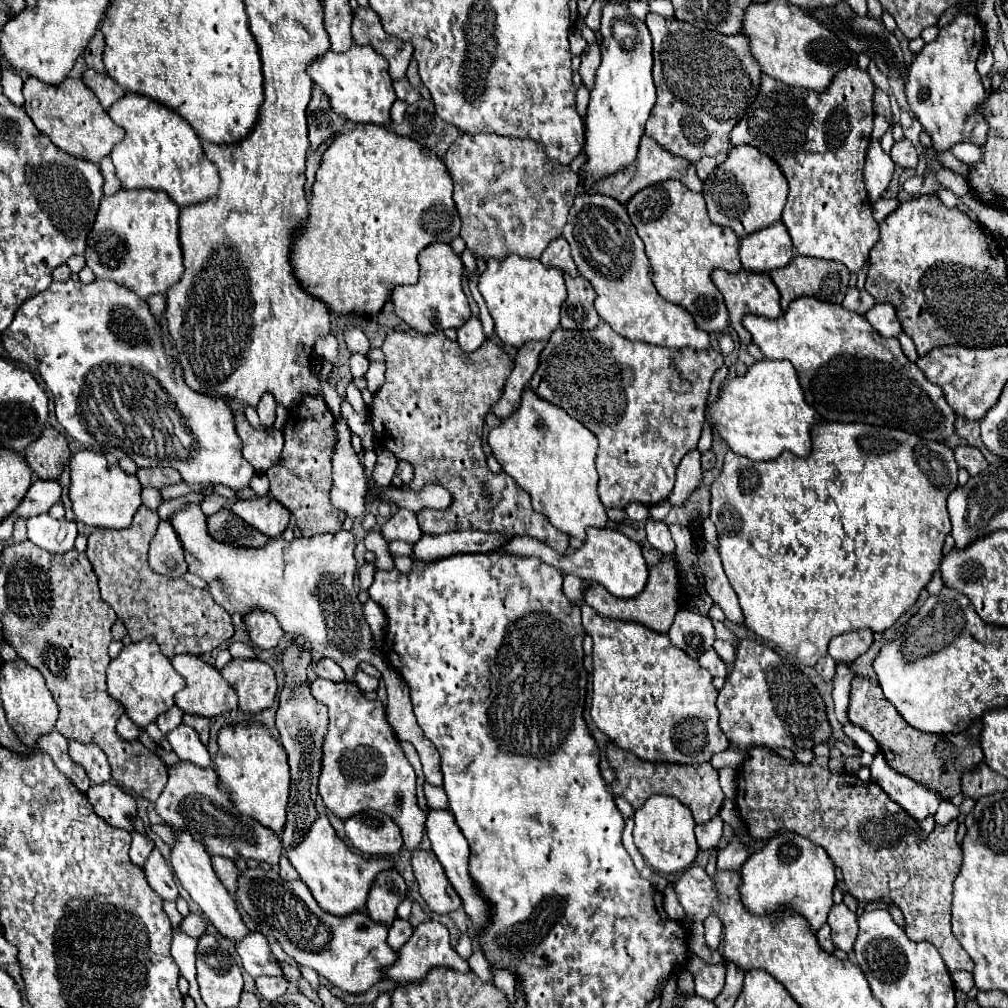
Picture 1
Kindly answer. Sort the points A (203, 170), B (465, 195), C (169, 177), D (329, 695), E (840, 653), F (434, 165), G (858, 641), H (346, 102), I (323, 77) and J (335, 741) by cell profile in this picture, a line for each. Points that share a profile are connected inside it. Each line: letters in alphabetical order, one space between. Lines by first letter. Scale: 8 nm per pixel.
A C
B
D J
E G
F
H I

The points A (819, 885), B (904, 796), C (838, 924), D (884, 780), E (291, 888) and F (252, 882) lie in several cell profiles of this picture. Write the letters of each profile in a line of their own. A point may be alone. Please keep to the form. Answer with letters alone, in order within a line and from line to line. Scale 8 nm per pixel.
A
B D
C
E F

